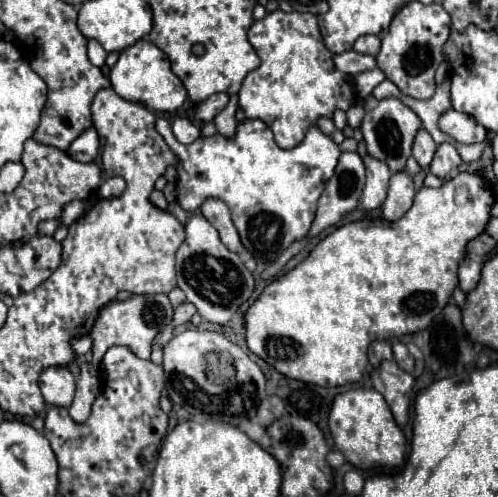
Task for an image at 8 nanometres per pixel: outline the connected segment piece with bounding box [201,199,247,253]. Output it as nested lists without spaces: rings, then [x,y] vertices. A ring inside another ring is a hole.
[[[217,199],[205,201],[205,205],[201,207],[201,215],[219,231],[221,241],[229,251],[235,251],[235,253],[245,253],[247,251],[243,247],[241,239],[239,239],[239,233],[237,233],[233,221],[231,221],[229,209],[223,201],[217,201]]]

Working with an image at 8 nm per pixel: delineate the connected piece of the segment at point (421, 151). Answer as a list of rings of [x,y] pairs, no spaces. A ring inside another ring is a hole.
[[[421,129],[415,135],[415,143],[413,143],[413,157],[417,159],[417,163],[421,165],[421,169],[425,169],[425,171],[429,169],[435,151],[437,151],[437,145],[435,145],[433,137],[425,129]]]

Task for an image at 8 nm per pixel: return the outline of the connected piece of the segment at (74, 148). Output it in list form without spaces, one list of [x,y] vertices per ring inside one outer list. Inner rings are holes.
[[[89,127],[85,133],[81,133],[67,149],[67,153],[75,159],[75,161],[83,161],[89,163],[97,157],[99,153],[99,137],[97,131],[93,127]]]

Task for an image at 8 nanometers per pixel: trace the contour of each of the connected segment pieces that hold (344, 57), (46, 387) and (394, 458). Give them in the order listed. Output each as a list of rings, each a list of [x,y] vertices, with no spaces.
[[[353,49],[335,55],[333,61],[335,61],[337,69],[341,69],[343,73],[349,73],[349,75],[357,75],[357,73],[363,73],[363,71],[377,67],[377,61],[373,55],[363,55],[363,53],[357,53]]]
[[[47,367],[39,377],[39,387],[49,405],[69,407],[75,395],[75,377],[67,367]]]
[[[361,387],[337,395],[329,413],[329,429],[335,439],[335,447],[357,469],[393,469],[405,463],[405,437],[395,423],[383,395],[375,389]]]

